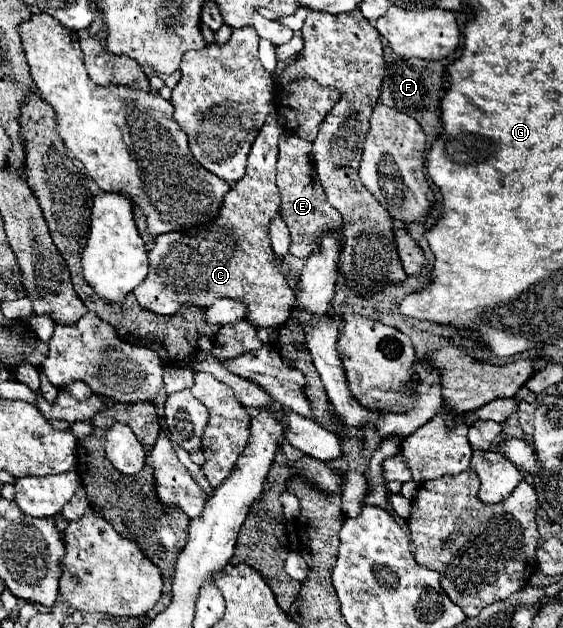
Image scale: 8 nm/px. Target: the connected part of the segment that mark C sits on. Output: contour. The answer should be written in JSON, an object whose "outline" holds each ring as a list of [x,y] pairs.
{"outline":[[[266,119],[248,155],[246,175],[226,193],[218,217],[196,231],[172,231],[154,237],[146,279],[134,289],[140,307],[158,315],[174,315],[182,307],[206,307],[214,299],[240,299],[248,307],[248,321],[260,327],[284,325],[294,307],[294,291],[274,265],[270,221],[280,213],[276,189],[278,137],[282,129]]]}

